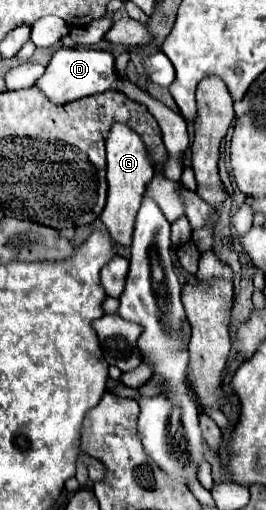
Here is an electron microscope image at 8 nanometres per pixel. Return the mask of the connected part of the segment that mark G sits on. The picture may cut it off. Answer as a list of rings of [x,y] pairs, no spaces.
[[[113,123],[111,125],[105,149],[107,149],[107,185],[109,185],[109,193],[107,193],[107,205],[101,213],[101,221],[105,223],[109,235],[117,243],[129,245],[143,193],[147,189],[147,183],[153,179],[155,169],[151,165],[149,151],[147,151],[143,139],[139,137],[139,133],[135,133],[131,127],[127,127],[123,123]]]

